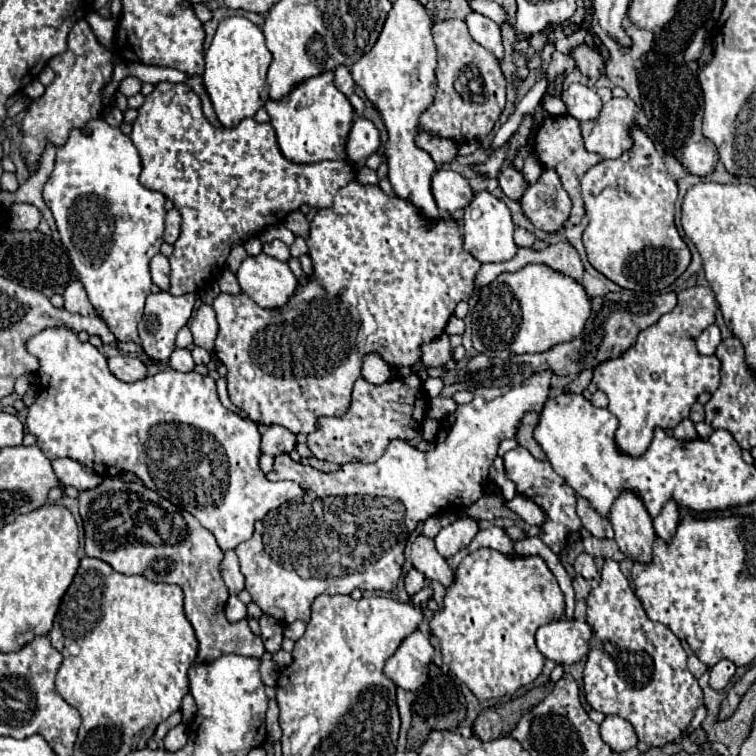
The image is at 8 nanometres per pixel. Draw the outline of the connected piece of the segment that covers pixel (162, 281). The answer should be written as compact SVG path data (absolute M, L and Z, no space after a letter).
M156 255L150 261L150 273L152 273L152 283L156 283L160 289L168 289L168 285L170 285L170 281L168 281L170 263L164 255Z

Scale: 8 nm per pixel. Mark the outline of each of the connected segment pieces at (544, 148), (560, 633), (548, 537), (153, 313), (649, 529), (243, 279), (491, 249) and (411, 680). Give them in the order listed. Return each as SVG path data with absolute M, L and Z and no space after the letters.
M572 115L548 117L536 133L534 151L536 151L536 155L538 155L538 159L544 167L552 167L552 169L558 171L558 175L562 179L562 185L572 199L572 213L570 213L568 225L578 225L584 217L584 203L582 203L582 195L580 195L580 179L584 177L584 173L590 167L600 163L602 157L598 153L588 153L584 149L584 141L582 141L582 135L580 135L580 123Z
M560 619L542 625L536 631L536 647L546 657L558 665L576 663L588 653L590 627L576 619Z
M516 447L516 449L508 451L504 455L504 467L506 467L506 477L516 485L516 491L520 495L526 495L528 499L532 499L536 505L540 505L546 511L548 523L540 527L540 539L558 555L564 547L568 533L582 529L582 523L576 515L576 493L574 493L574 489L564 481L564 477L560 477L552 469L550 463L534 459L524 447Z
M160 291L160 293L150 293L146 299L146 309L144 309L144 317L138 325L138 333L142 339L142 347L144 353L156 361L168 361L170 353L174 351L174 343L176 343L176 335L178 331L188 323L192 309L194 309L194 301L196 297L192 295L180 295L174 297L168 291Z
M624 489L614 501L608 515L616 543L626 557L648 563L652 559L652 543L656 539L656 531L652 525L652 517L646 511L640 497L628 489Z
M266 253L256 257L248 255L236 271L236 279L242 291L266 309L282 307L298 285L288 263L268 257Z
M480 191L474 195L474 199L464 207L462 211L462 235L464 235L464 249L472 253L480 263L490 263L490 261L508 261L516 255L518 247L512 241L512 217L510 209L502 199L496 199L488 191Z
M414 631L408 635L396 653L386 661L384 675L404 691L416 691L428 679L428 665L432 661L434 647L428 635Z

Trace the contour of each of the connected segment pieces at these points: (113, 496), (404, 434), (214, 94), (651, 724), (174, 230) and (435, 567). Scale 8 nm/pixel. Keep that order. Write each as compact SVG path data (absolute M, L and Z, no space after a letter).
M116 477L104 479L94 489L80 491L78 501L88 557L102 559L124 575L142 575L154 583L176 583L182 587L184 611L200 643L198 663L210 663L228 653L246 657L260 657L264 653L262 639L250 631L246 619L236 625L226 621L224 603L228 601L228 591L218 569L224 553L218 547L216 537L188 511L180 509L178 513L178 507L172 507L142 483L124 483Z
M416 375L406 379L394 379L380 387L358 379L352 391L352 403L344 417L322 417L318 431L308 435L308 447L314 457L332 461L338 465L350 461L376 461L390 441L412 439L420 433L422 421L426 417L428 397L422 381Z
M228 17L218 25L214 41L206 51L206 71L202 75L204 89L224 127L236 127L242 119L254 117L268 97L268 65L270 51L264 45L264 33L246 17Z
M612 559L604 561L602 581L596 589L590 591L586 607L586 621L592 627L590 653L584 667L584 691L588 705L604 715L618 715L626 719L634 727L638 741L646 743L648 747L664 747L668 743L680 741L686 727L694 719L696 707L704 701L698 681L688 671L688 655L682 649L680 639L666 625L648 619L642 603L630 587L630 581L622 575L618 563Z
M176 209L168 211L166 215L166 229L164 229L164 241L166 243L174 243L180 235L180 213Z
M418 535L410 545L410 561L420 573L428 575L432 581L440 581L445 588L454 581L452 569L434 547L434 539Z

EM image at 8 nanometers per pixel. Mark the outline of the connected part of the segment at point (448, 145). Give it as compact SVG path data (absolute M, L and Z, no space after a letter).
M420 131L416 137L416 145L422 147L424 151L430 153L430 157L436 161L436 165L444 165L444 163L452 163L458 157L458 149L460 145L452 139L442 139L430 131Z

